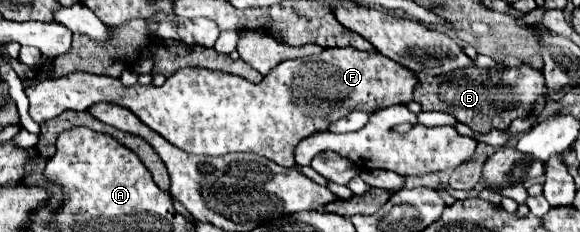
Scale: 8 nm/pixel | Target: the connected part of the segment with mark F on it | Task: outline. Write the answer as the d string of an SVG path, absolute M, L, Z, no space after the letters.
M324 48L322 54L310 58L296 58L278 64L260 84L250 84L244 78L204 70L204 68L182 68L162 86L122 86L118 78L110 76L96 76L86 72L72 72L62 78L48 78L34 86L26 86L24 92L30 98L30 114L36 122L50 120L60 116L64 110L88 110L96 102L114 102L114 100L128 100L128 102L114 102L122 108L132 110L146 126L154 132L164 136L170 144L190 152L190 154L208 154L208 156L222 156L228 152L254 152L260 154L280 166L294 166L292 150L294 146L314 132L322 132L328 124L352 110L362 112L376 112L386 106L394 104L408 104L412 100L412 92L418 78L416 74L402 68L398 62L378 54L378 52L362 52L356 48Z

